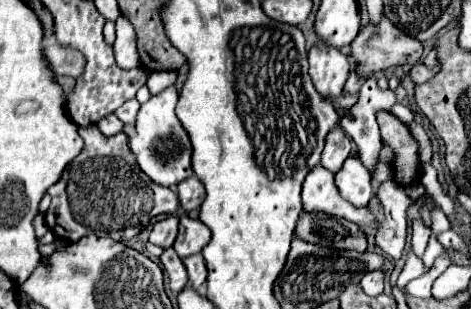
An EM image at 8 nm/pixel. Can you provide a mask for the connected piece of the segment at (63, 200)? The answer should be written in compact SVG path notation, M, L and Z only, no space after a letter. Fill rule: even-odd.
M89 125L79 127L79 135L85 141L83 151L69 163L61 181L47 191L51 195L51 207L45 213L45 223L55 237L75 243L95 233L113 237L115 241L129 241L139 235L153 217L179 209L177 195L153 183L139 169L125 133L105 137L95 125Z

